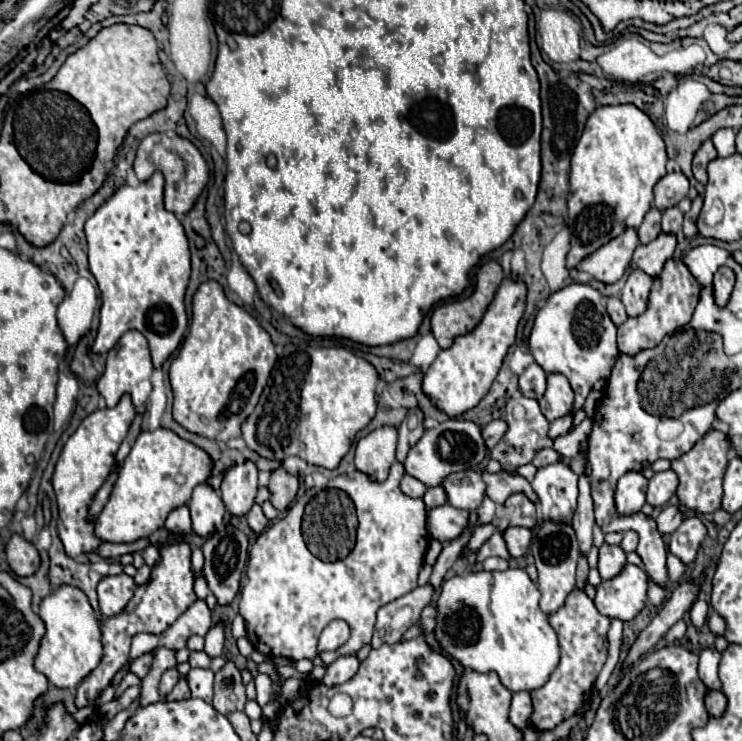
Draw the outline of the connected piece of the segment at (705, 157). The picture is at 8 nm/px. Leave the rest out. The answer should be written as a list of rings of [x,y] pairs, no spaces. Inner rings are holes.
[[[705,141],[699,149],[697,149],[697,153],[695,153],[695,157],[693,157],[693,175],[695,175],[695,179],[699,181],[699,183],[707,183],[707,163],[711,161],[711,159],[715,159],[717,157],[717,149],[715,149],[715,145],[713,145],[713,141]]]

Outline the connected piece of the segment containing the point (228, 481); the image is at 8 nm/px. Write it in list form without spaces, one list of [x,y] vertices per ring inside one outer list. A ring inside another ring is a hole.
[[[243,461],[227,469],[221,483],[221,497],[231,515],[245,515],[257,495],[257,465]]]

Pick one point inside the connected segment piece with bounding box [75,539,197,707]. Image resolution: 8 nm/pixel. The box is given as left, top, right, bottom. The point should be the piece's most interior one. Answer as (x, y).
(157, 604)

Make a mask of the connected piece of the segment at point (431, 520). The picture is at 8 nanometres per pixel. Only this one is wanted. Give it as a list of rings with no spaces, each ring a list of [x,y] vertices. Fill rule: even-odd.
[[[445,503],[427,513],[427,529],[433,539],[447,543],[463,533],[467,519],[469,513],[465,509],[455,509],[453,505]]]

